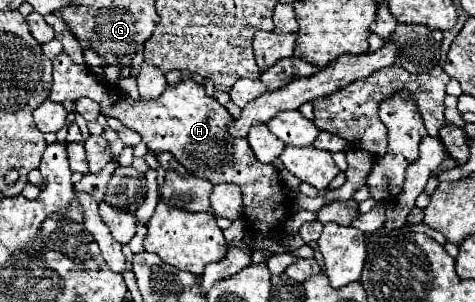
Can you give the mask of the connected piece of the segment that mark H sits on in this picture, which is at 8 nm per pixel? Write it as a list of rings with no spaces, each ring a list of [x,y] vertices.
[[[65,52],[53,58],[53,86],[49,98],[53,102],[63,104],[65,100],[79,100],[81,96],[89,96],[91,100],[101,104],[101,112],[105,116],[119,118],[127,128],[141,134],[142,141],[153,154],[171,152],[191,174],[209,180],[211,184],[233,182],[243,190],[245,204],[245,222],[249,232],[265,234],[269,238],[281,238],[287,222],[289,196],[279,178],[275,166],[261,164],[247,140],[231,138],[227,134],[227,124],[233,120],[229,112],[215,100],[205,96],[203,84],[197,84],[191,76],[181,78],[175,86],[167,86],[163,96],[157,100],[131,100],[123,96],[117,88],[111,88],[99,82],[91,72],[85,70],[85,64],[75,64]]]

